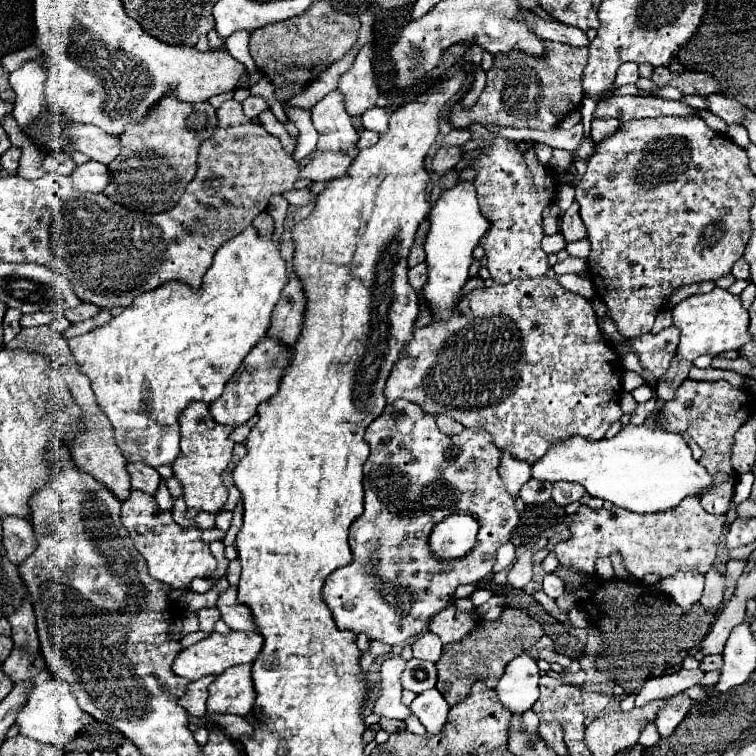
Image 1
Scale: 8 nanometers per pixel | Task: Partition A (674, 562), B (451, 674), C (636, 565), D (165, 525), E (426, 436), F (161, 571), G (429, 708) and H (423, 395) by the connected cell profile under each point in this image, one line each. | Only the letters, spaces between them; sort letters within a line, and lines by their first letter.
A C
B
D F
E
G
H

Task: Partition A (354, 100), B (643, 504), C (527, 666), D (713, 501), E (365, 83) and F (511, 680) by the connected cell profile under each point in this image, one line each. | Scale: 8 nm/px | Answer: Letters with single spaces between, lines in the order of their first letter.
A E
B
C F
D

